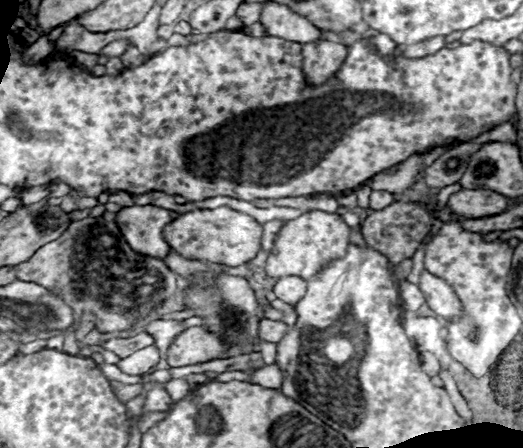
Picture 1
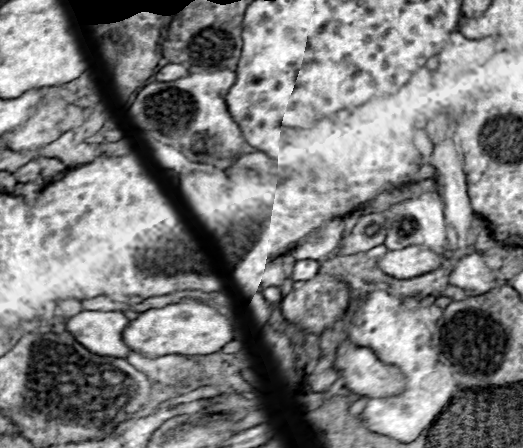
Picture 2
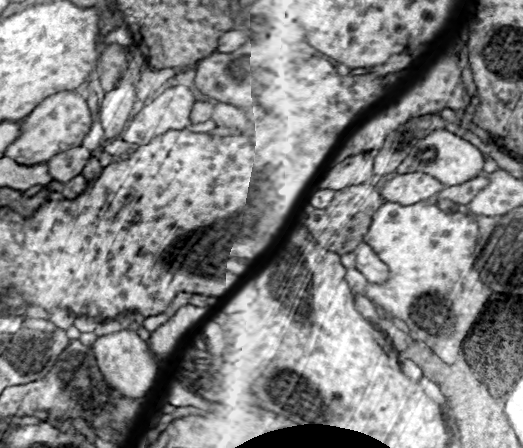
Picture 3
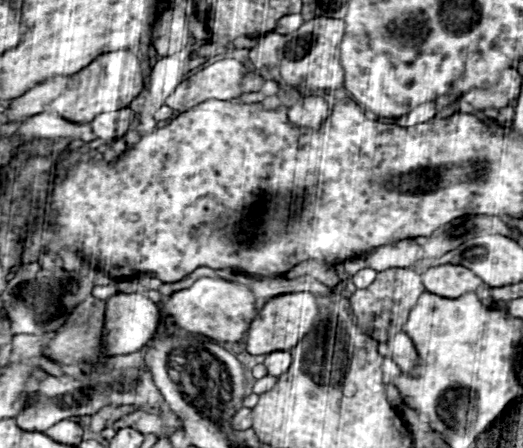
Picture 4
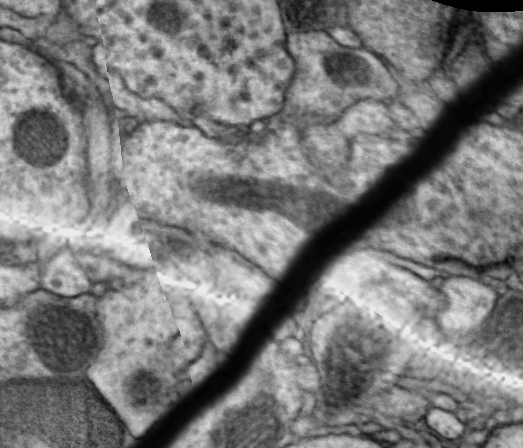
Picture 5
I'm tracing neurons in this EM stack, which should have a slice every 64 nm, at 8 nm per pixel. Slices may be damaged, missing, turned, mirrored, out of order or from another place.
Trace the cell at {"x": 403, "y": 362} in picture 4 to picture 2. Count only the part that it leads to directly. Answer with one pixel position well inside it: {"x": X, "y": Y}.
{"x": 365, "y": 376}

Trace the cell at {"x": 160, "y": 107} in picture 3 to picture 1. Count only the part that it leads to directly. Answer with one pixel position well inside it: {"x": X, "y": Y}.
{"x": 211, "y": 18}

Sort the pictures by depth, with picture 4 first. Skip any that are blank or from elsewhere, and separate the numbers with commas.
4, 3, 5, 1, 2

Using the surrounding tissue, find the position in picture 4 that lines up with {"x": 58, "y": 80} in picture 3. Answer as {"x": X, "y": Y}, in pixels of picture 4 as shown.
{"x": 114, "y": 39}

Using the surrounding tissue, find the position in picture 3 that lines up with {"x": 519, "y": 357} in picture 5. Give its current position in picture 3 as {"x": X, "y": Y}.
{"x": 72, "y": 409}

